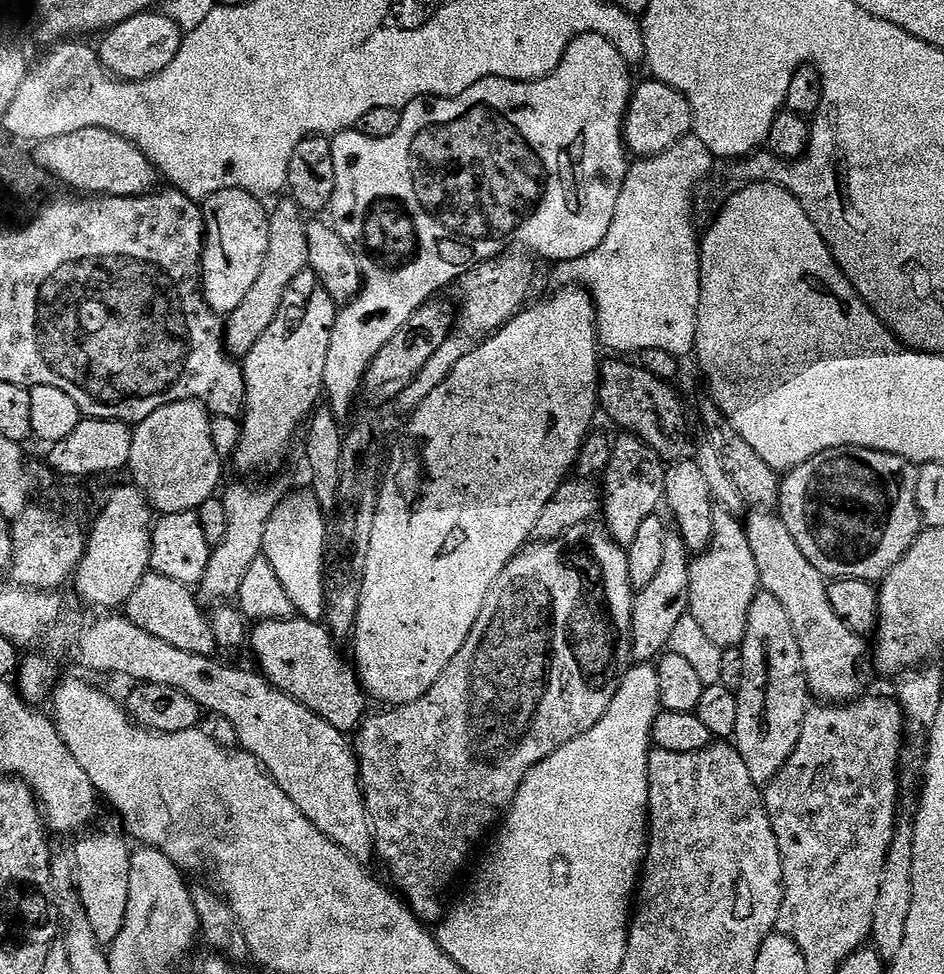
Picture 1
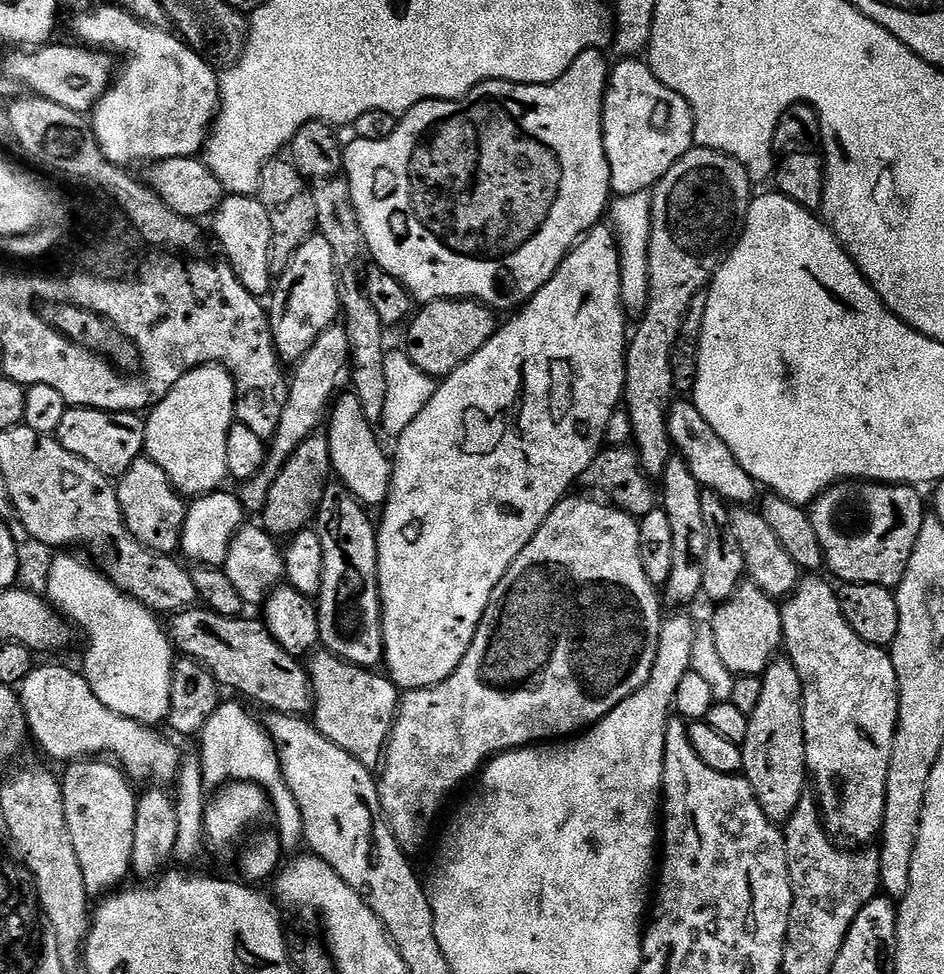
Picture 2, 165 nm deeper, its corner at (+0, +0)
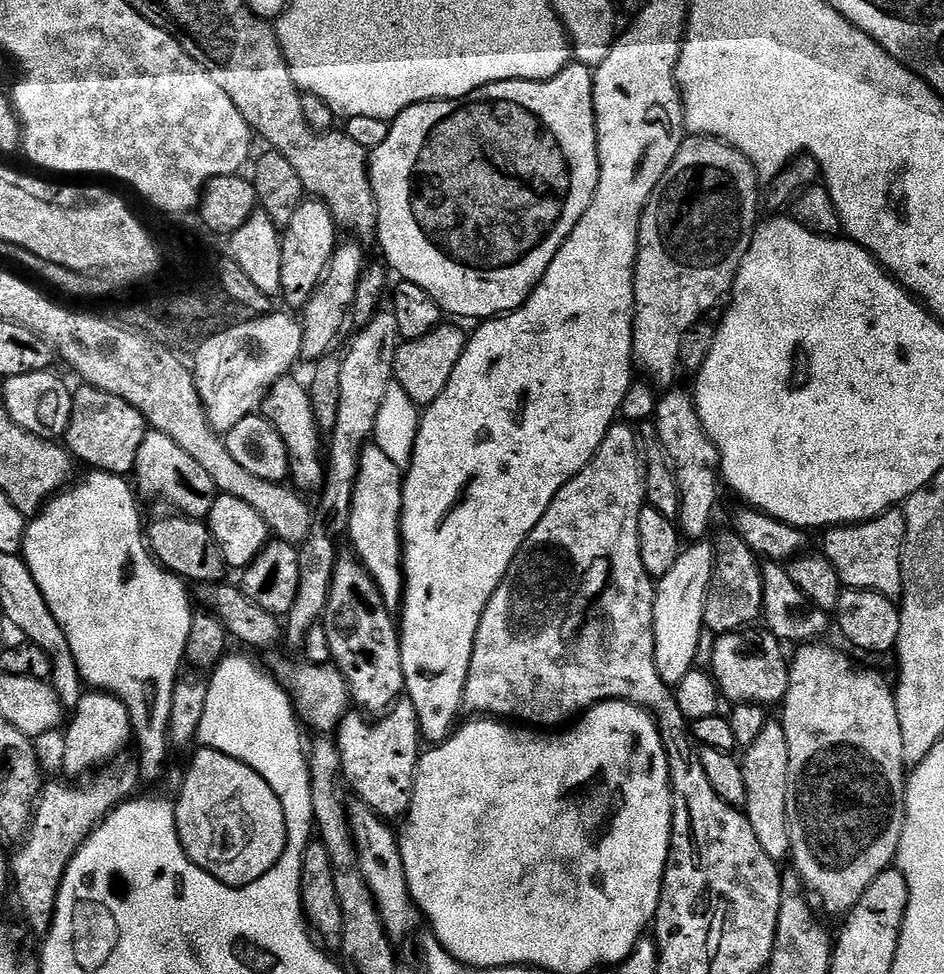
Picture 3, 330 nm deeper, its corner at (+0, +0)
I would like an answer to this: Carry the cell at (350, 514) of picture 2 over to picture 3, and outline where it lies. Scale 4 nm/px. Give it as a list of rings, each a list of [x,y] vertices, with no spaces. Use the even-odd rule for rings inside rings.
[[[341,558],[336,561],[336,573],[330,586],[328,606],[329,609],[322,621],[322,627],[326,630],[326,642],[330,646],[332,655],[331,663],[335,664],[346,678],[351,703],[369,717],[383,717],[392,705],[405,695],[400,630],[393,613],[386,606],[382,594],[378,590],[378,586],[361,567],[359,560]]]

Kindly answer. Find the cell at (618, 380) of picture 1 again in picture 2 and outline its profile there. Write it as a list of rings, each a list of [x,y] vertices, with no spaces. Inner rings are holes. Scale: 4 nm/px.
[[[677,399],[668,409],[668,429],[673,449],[690,466],[690,474],[694,474],[703,491],[718,494],[721,500],[732,506],[752,506],[757,503],[756,480],[750,474],[746,474],[746,470],[742,470],[730,446],[726,446],[726,442],[722,442],[722,438],[714,434],[710,422],[702,418],[702,414],[691,399]]]

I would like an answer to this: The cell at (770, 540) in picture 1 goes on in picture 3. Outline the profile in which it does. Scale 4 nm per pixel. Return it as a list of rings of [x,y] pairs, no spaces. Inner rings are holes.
[[[817,642],[814,644],[801,644],[795,649],[796,657],[793,655],[790,660],[790,667],[788,670],[788,689],[782,701],[782,709],[784,708],[784,717],[782,723],[786,730],[786,742],[790,746],[790,782],[788,783],[788,793],[786,794],[786,814],[788,815],[788,833],[790,834],[790,846],[792,851],[790,853],[791,863],[794,865],[795,872],[800,876],[804,882],[805,889],[813,897],[824,903],[824,908],[830,915],[836,916],[839,914],[846,914],[858,902],[858,898],[862,898],[862,894],[870,886],[870,882],[874,882],[874,878],[878,878],[878,874],[882,874],[895,861],[896,851],[900,845],[902,838],[902,830],[904,829],[904,798],[906,795],[906,765],[902,758],[902,726],[898,726],[898,710],[896,709],[896,698],[891,687],[884,685],[884,680],[876,672],[856,672],[856,668],[843,656],[840,652],[835,652],[832,648],[827,648],[827,643]]]

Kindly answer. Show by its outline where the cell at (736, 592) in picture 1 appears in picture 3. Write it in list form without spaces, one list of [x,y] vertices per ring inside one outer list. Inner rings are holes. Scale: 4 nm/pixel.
[[[761,630],[757,636],[739,632],[725,632],[715,637],[716,645],[712,648],[712,665],[710,671],[716,679],[723,699],[729,705],[768,704],[779,705],[788,689],[789,657],[784,657],[785,645],[775,640],[771,632]]]

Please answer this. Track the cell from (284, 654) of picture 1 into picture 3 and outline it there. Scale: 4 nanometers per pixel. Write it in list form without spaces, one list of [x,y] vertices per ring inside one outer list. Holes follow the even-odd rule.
[[[401,698],[383,718],[372,722],[372,725],[367,722],[359,711],[352,710],[334,733],[342,758],[344,782],[351,795],[353,792],[355,799],[371,812],[388,822],[399,821],[408,815],[416,781],[416,767],[420,765],[422,755],[418,710],[414,710],[412,700]]]

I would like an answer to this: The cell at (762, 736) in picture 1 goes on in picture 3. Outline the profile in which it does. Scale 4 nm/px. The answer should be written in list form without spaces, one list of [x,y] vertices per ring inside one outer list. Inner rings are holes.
[[[770,722],[762,730],[762,734],[743,753],[742,767],[748,795],[746,815],[750,826],[754,826],[758,843],[772,860],[787,861],[792,851],[786,814],[786,794],[790,782],[790,746],[786,742],[783,723]]]

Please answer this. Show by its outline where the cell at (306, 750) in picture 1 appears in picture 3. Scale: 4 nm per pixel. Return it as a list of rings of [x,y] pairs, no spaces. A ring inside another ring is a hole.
[[[359,802],[351,805],[348,821],[352,827],[352,838],[356,842],[356,862],[380,908],[384,929],[393,941],[404,940],[416,928],[418,909],[412,902],[412,895],[406,882],[406,870],[402,866],[397,833],[391,832],[388,829],[391,827],[381,817]]]

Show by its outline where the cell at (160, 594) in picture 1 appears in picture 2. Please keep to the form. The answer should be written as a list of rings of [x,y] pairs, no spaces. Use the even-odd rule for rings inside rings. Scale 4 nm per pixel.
[[[207,606],[185,608],[177,611],[171,619],[170,639],[173,645],[179,651],[181,648],[185,657],[209,669],[217,684],[225,689],[233,688],[276,712],[308,714],[313,711],[312,682],[308,678],[307,667],[289,654],[259,619],[220,616]]]

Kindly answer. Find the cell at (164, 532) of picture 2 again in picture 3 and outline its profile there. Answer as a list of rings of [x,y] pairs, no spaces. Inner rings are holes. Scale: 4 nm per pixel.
[[[149,430],[146,438],[142,438],[135,476],[134,484],[141,497],[161,496],[166,503],[177,508],[173,509],[181,517],[189,520],[203,521],[210,514],[218,495],[210,474],[206,474],[206,470],[202,470],[202,466],[198,466],[198,462],[194,462],[194,458],[190,458],[190,454],[186,454],[178,442],[174,442],[174,438],[166,438],[166,434],[155,430]]]

